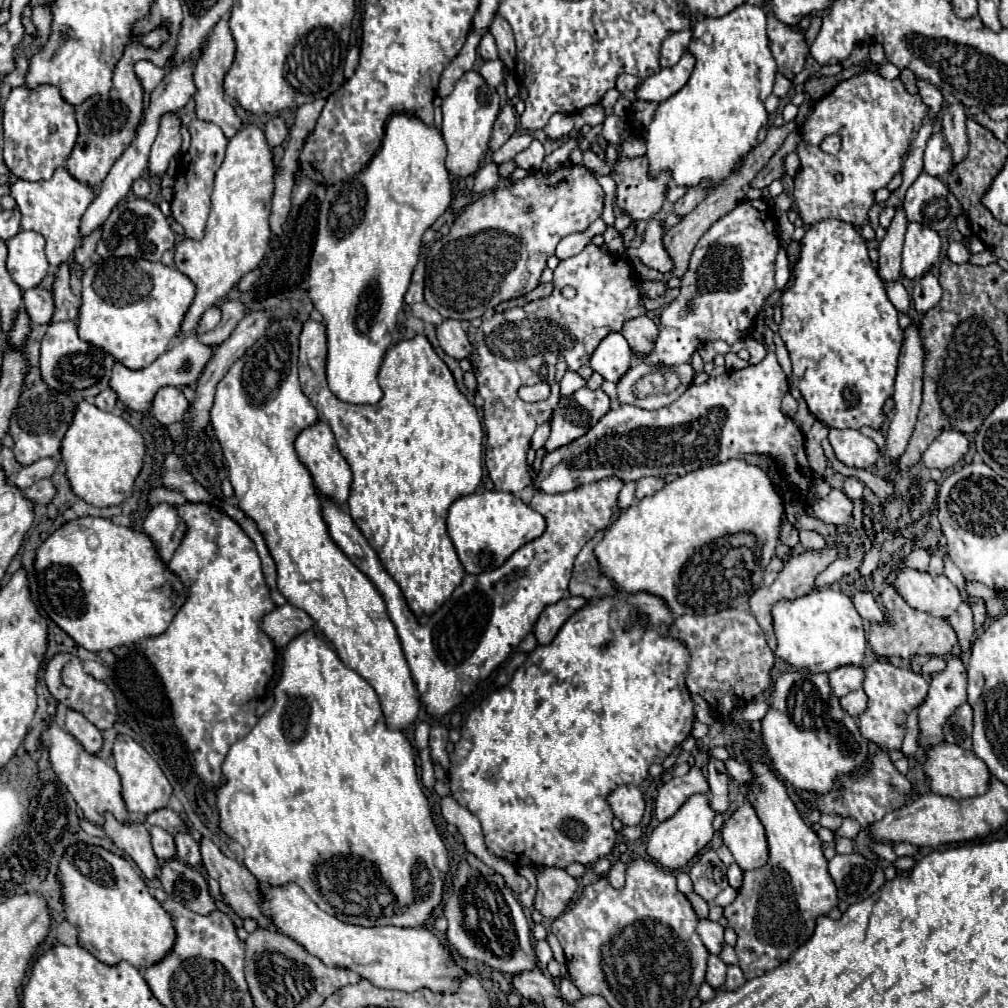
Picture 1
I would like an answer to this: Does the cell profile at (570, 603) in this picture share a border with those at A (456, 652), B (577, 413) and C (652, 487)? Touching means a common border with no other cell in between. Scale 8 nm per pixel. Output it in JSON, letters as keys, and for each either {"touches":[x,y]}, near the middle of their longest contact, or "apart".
{"A":{"touches":[544,609]},"B":"apart","C":"apart"}

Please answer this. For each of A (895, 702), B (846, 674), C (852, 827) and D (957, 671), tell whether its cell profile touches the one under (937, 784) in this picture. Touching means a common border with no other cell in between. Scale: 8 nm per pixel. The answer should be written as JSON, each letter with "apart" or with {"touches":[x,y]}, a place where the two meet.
{"A":"apart","B":"apart","C":"apart","D":{"touches":[933,745]}}

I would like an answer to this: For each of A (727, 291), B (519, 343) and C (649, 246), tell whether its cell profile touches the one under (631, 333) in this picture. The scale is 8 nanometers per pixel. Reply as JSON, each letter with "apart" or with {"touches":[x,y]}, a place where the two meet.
{"A":{"touches":[653,343]},"B":{"touches":[630,319]},"C":"apart"}

